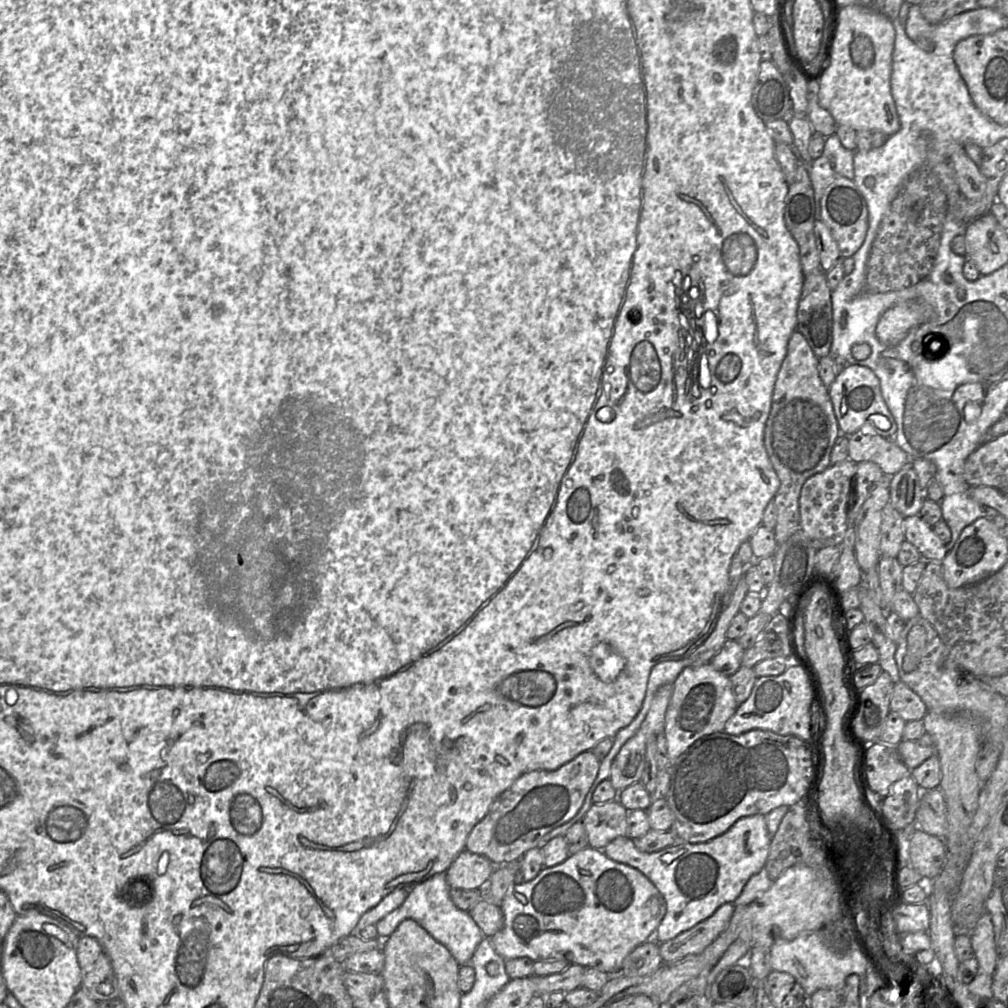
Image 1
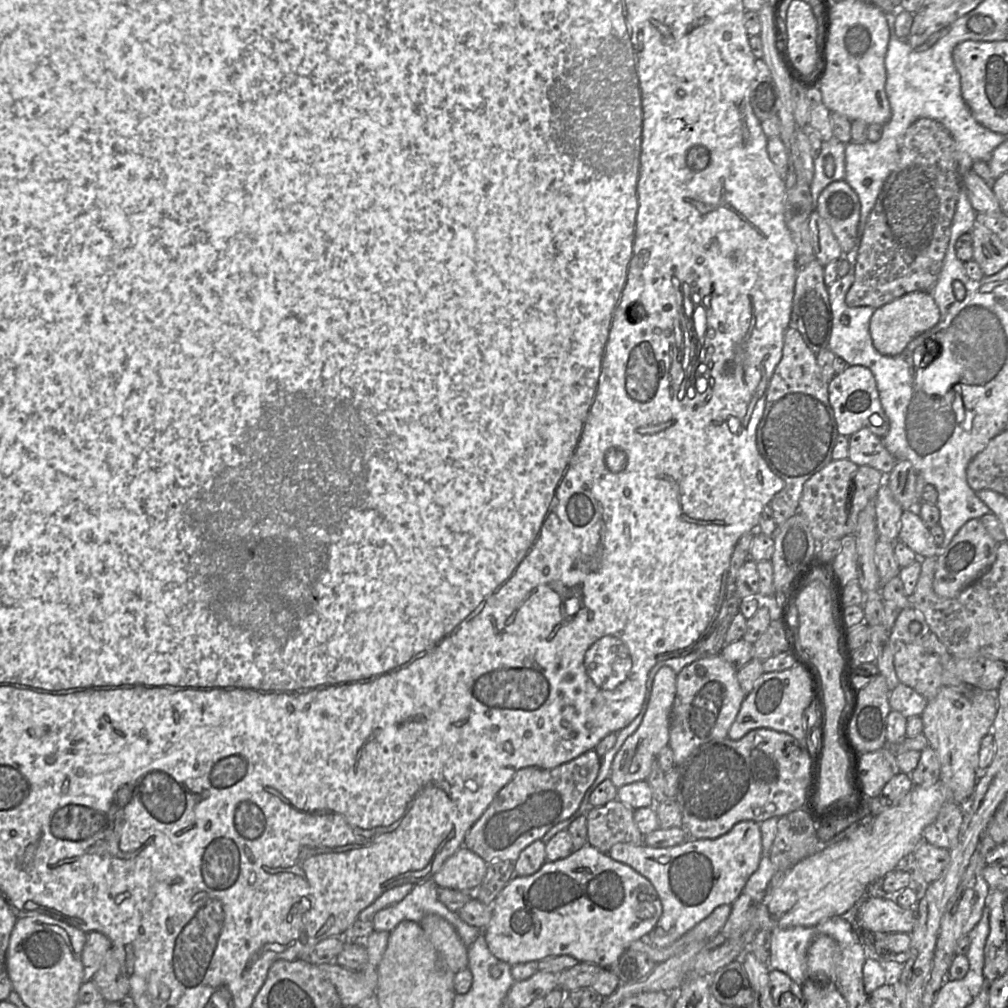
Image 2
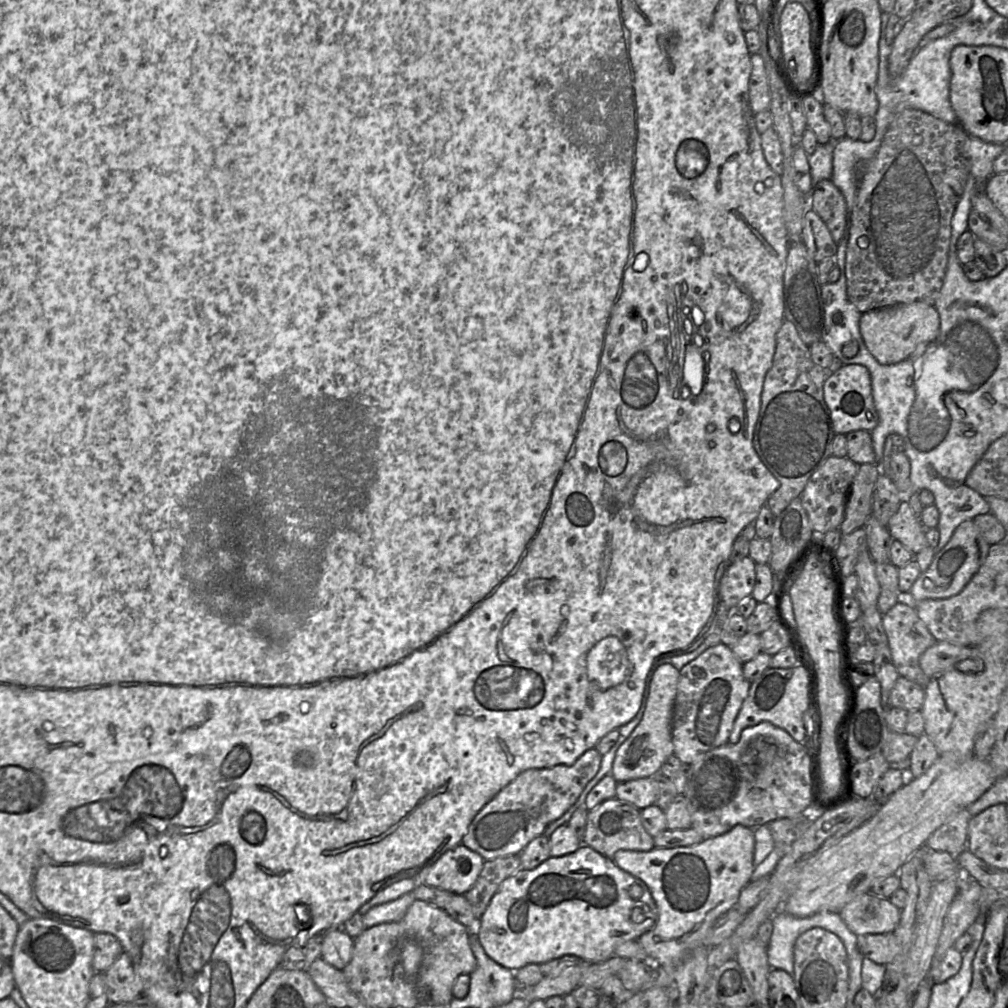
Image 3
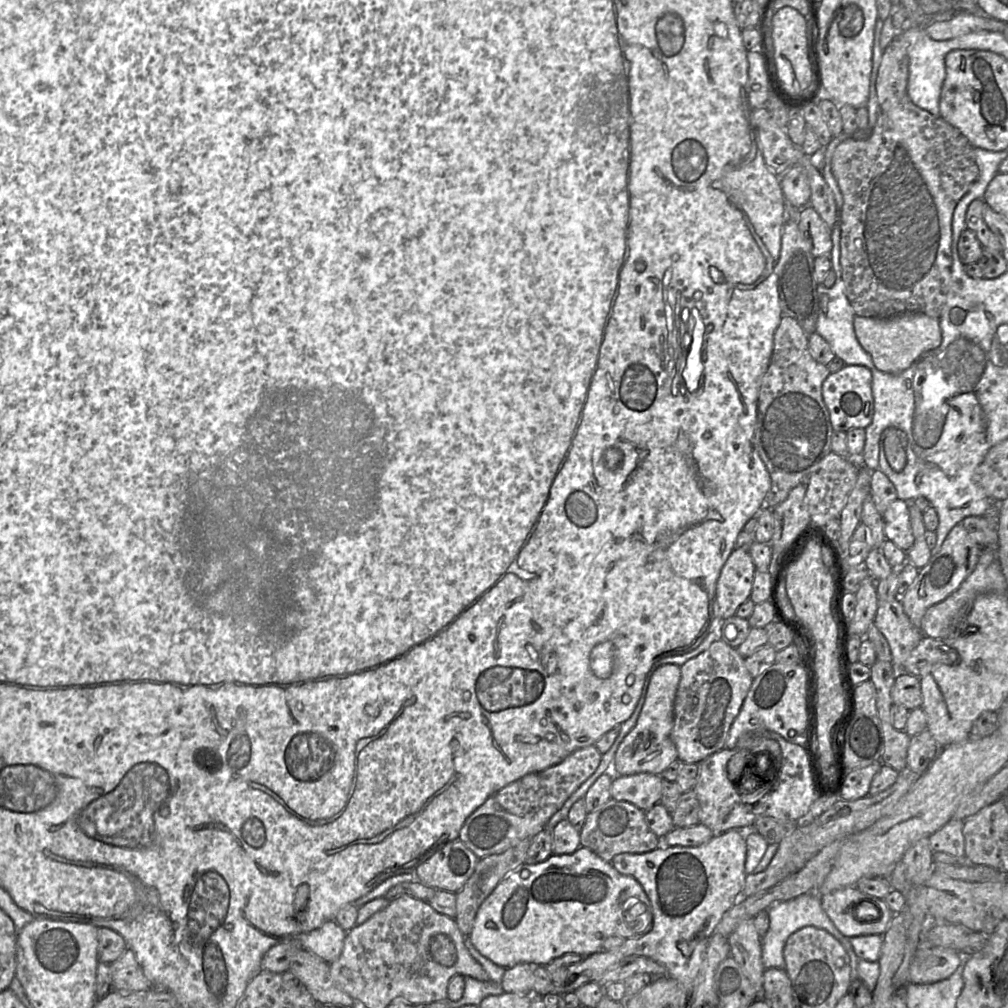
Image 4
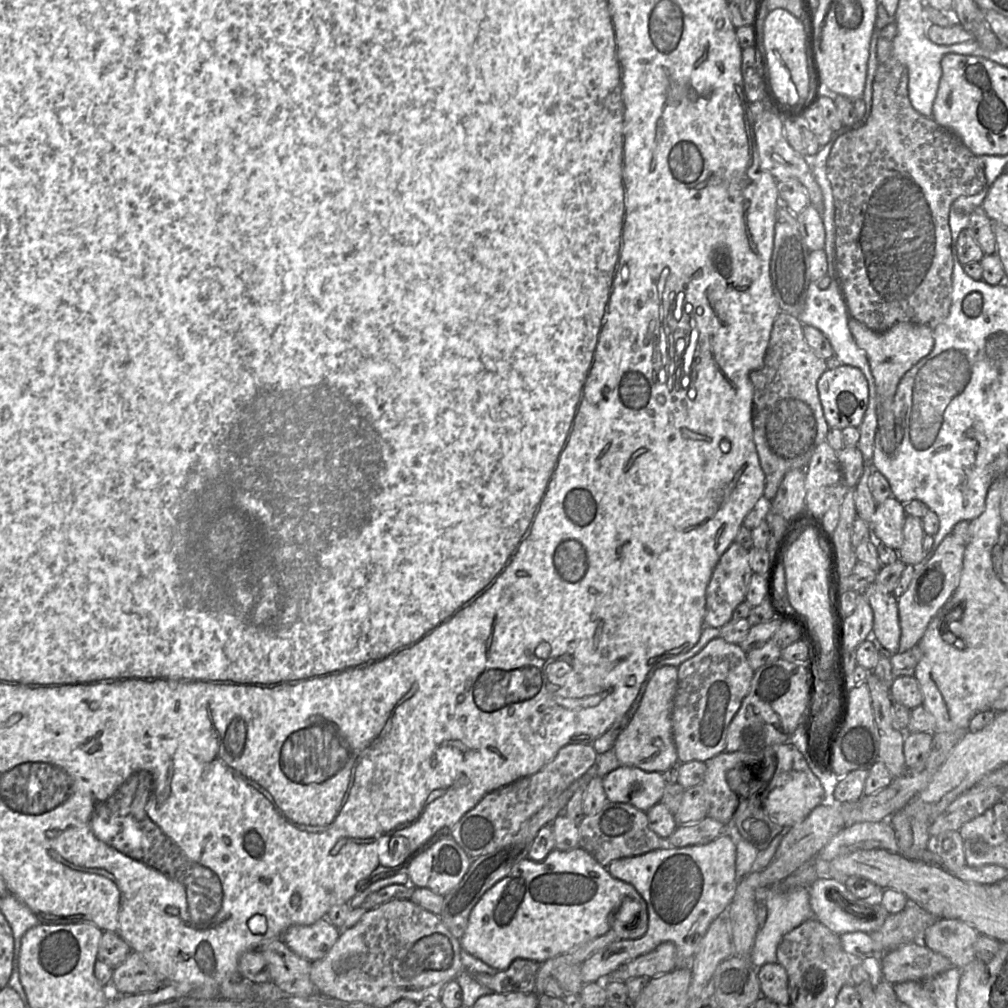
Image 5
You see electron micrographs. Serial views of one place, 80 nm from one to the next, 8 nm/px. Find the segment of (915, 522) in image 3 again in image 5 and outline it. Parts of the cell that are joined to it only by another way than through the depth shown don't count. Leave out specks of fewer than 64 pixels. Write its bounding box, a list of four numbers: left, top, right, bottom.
[870,496,905,551]

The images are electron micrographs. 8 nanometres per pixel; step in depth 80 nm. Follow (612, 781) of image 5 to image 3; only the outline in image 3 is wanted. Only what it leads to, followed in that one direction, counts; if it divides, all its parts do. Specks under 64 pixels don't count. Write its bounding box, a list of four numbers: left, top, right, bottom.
[615,777,658,811]

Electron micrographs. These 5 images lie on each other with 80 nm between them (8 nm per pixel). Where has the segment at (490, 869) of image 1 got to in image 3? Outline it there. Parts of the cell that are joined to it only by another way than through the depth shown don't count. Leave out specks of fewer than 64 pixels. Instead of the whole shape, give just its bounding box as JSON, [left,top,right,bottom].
[419,844,485,895]

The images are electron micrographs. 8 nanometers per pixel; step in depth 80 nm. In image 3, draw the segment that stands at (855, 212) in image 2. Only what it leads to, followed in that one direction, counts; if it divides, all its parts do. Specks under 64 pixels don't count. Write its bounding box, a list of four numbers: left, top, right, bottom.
[809,180,848,243]

